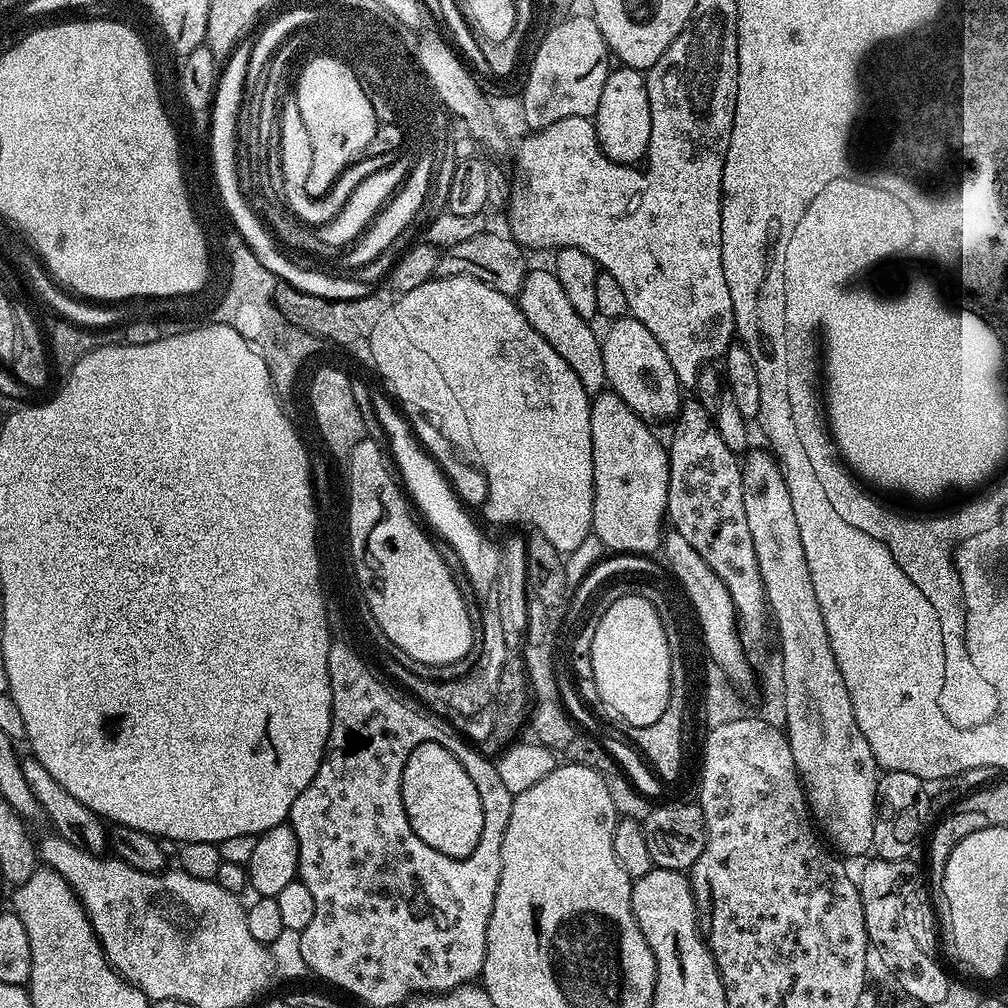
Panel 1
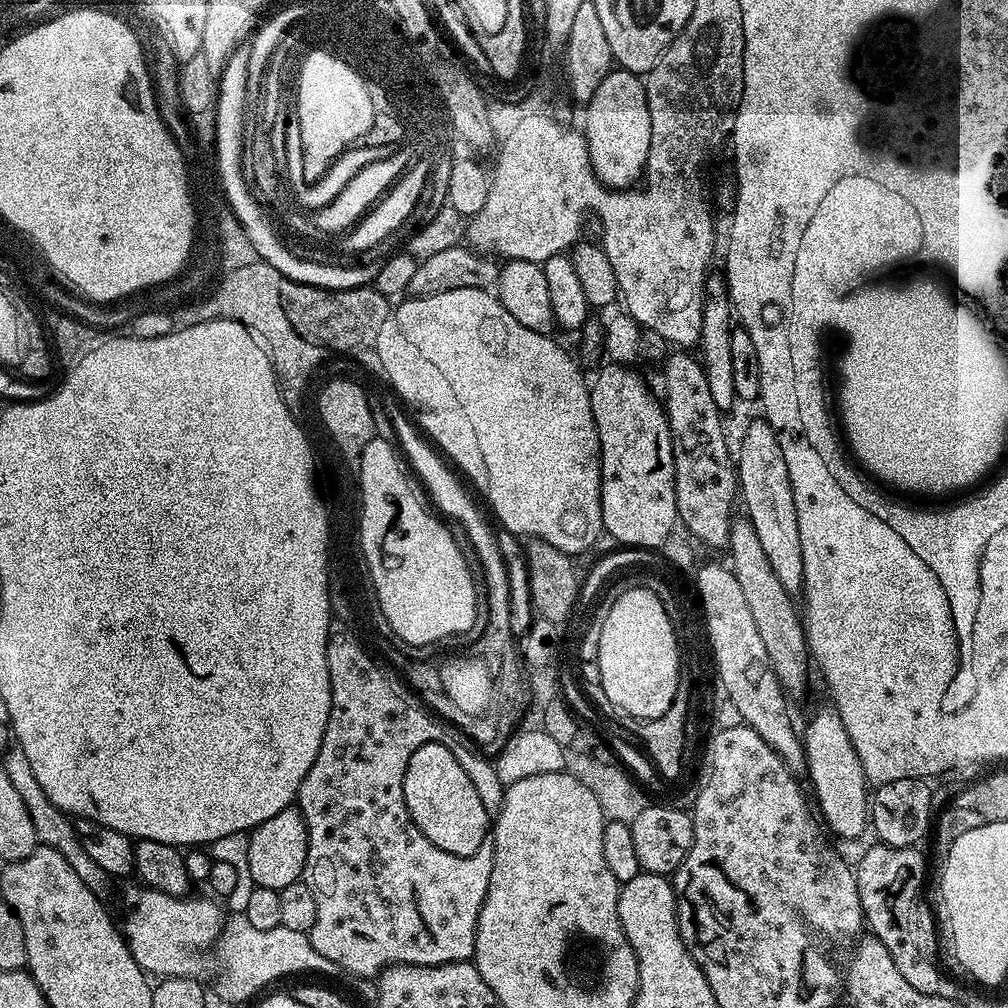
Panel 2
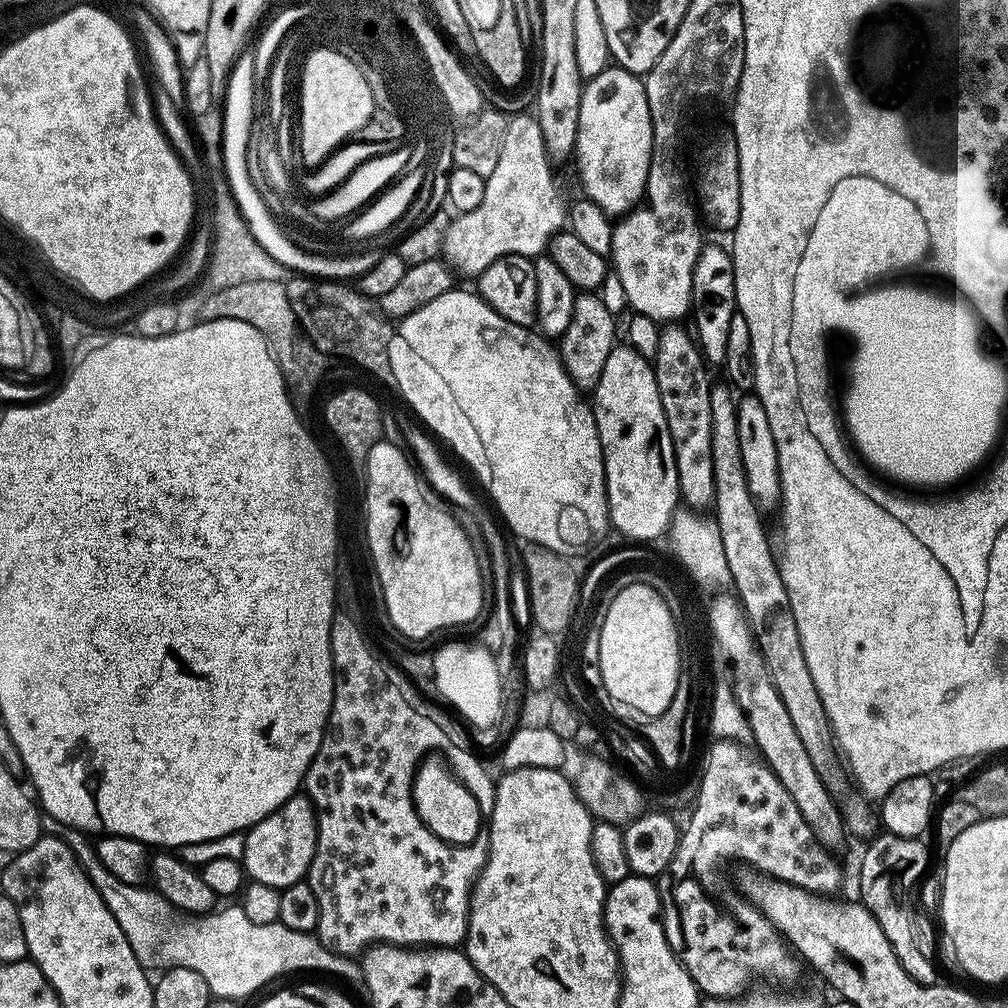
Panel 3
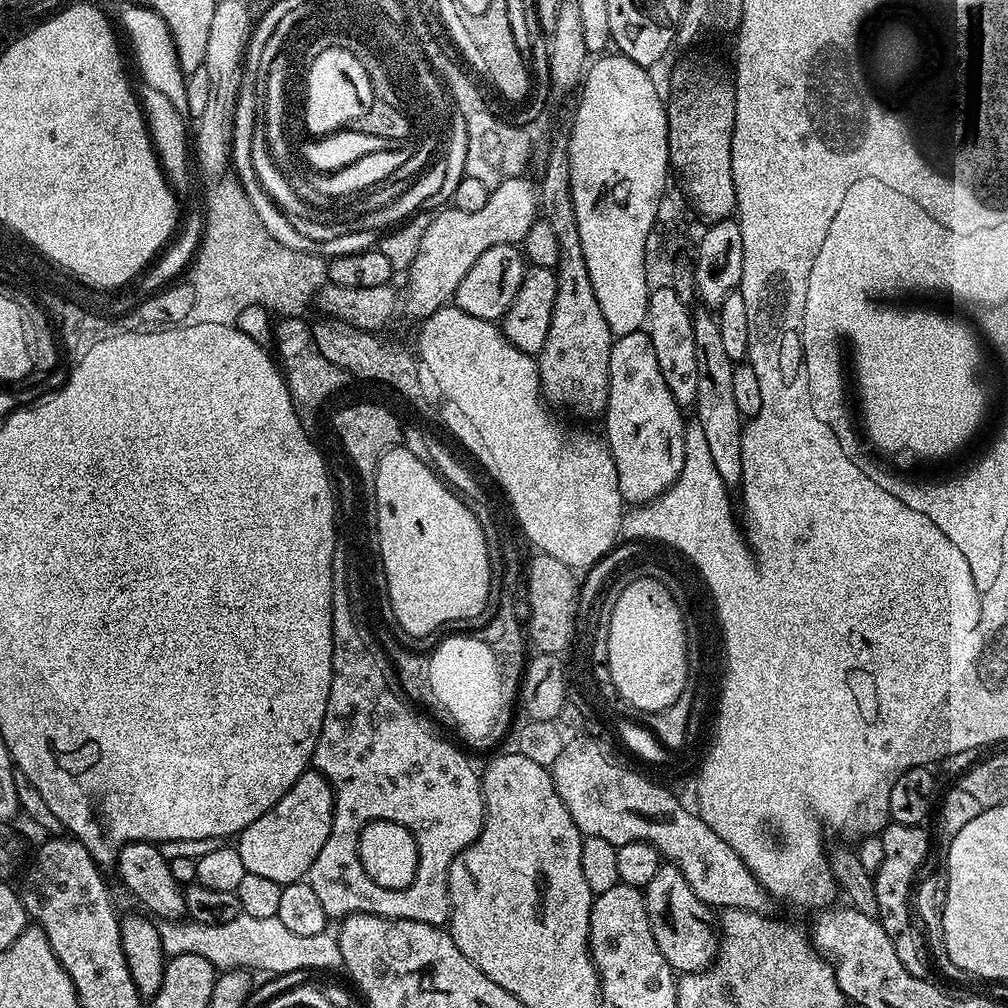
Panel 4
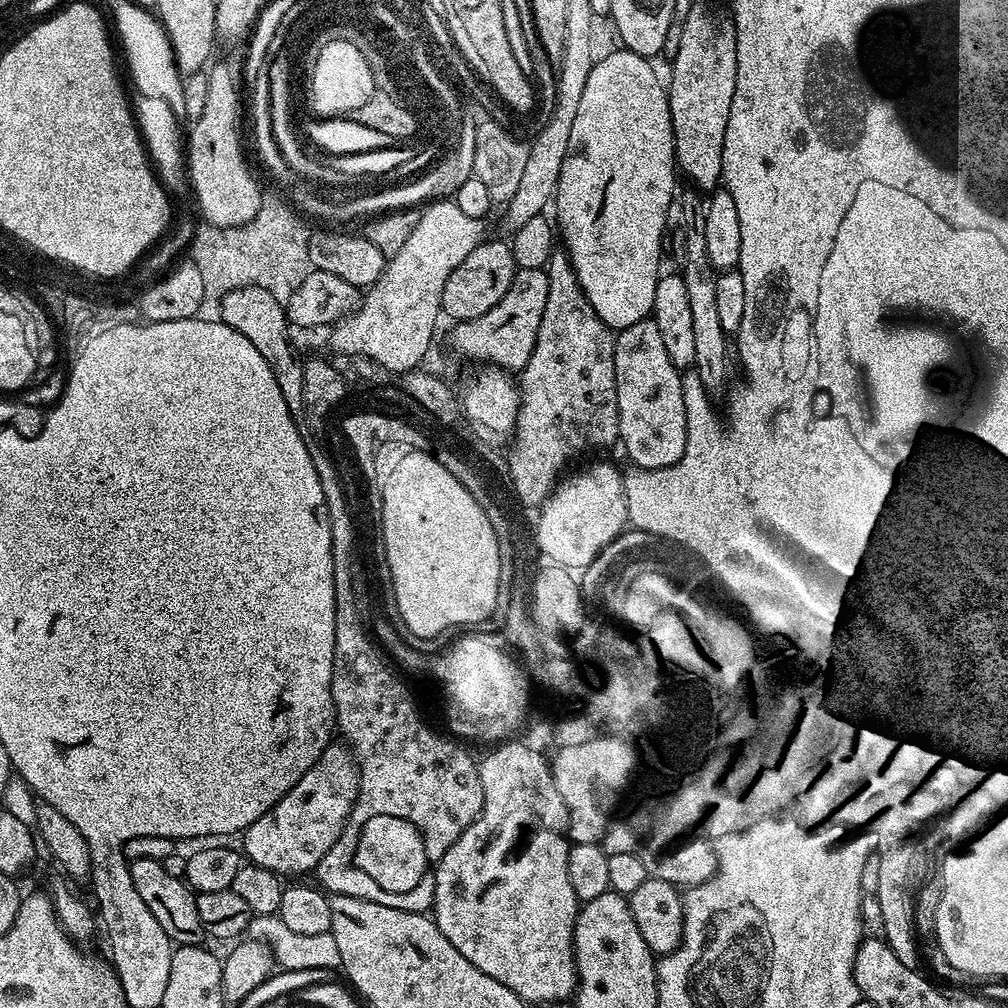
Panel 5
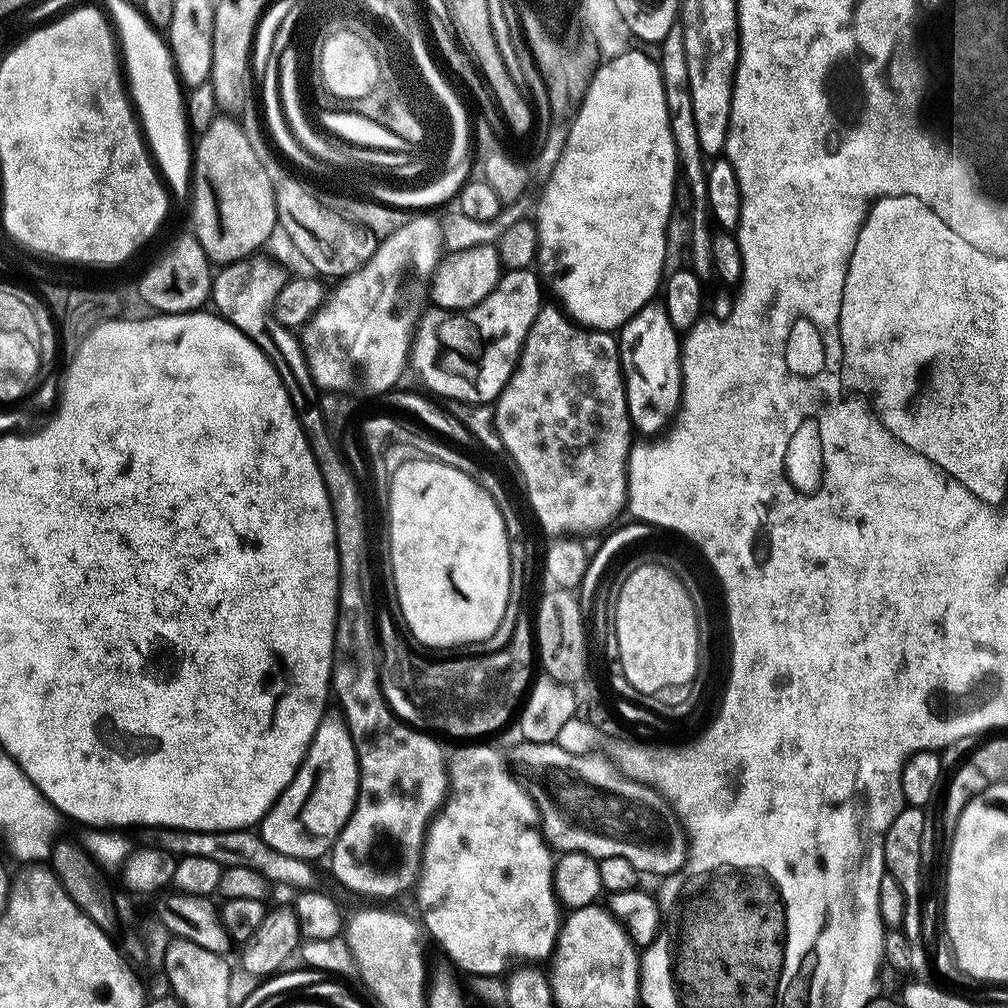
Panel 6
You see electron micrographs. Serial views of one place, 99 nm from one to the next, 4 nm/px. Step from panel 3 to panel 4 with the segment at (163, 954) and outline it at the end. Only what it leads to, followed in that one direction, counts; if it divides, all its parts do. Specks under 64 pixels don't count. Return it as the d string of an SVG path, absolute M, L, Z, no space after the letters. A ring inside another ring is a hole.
M243 914L235 916L230 922L225 924L198 924L183 920L160 920L158 924L160 937L162 938L162 946L164 947L165 957L171 958L178 954L198 954L202 958L206 958L206 962L210 962L217 970L253 970L257 968L260 972L300 972L303 968L337 968L341 967L342 961L340 958L340 942L335 935L329 934L327 931L322 934L314 934L310 938L302 938L302 934L294 934L290 930L286 930L286 926L282 926L282 922L276 918L250 918Z

